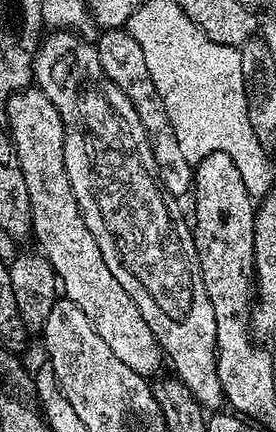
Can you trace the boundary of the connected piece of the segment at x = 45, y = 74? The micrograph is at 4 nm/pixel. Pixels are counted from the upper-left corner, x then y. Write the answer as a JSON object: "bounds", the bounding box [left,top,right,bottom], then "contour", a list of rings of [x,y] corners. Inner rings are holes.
{"bounds":[32,30,226,409],"contour":[[[56,30],[48,35],[37,47],[32,74],[35,87],[44,92],[50,102],[54,102],[54,110],[58,110],[62,118],[66,178],[74,190],[82,218],[90,234],[94,234],[94,242],[98,242],[98,250],[102,250],[102,258],[106,266],[110,266],[110,274],[114,274],[122,290],[134,298],[134,306],[138,306],[146,326],[150,326],[154,338],[158,338],[167,363],[172,363],[171,371],[205,409],[219,409],[226,399],[216,365],[218,326],[214,322],[214,306],[200,276],[189,221],[176,216],[172,209],[173,201],[160,181],[160,171],[156,169],[152,143],[148,140],[146,130],[130,98],[126,98],[126,94],[122,94],[122,90],[118,90],[118,86],[106,78],[106,70],[102,70],[95,43],[67,30]]]}

